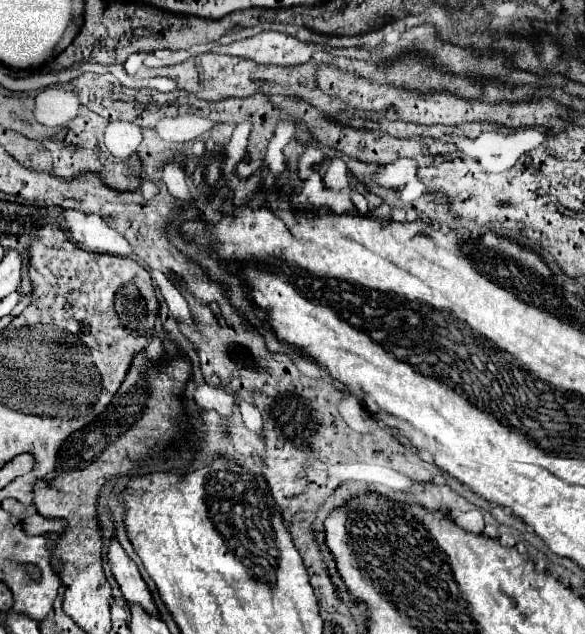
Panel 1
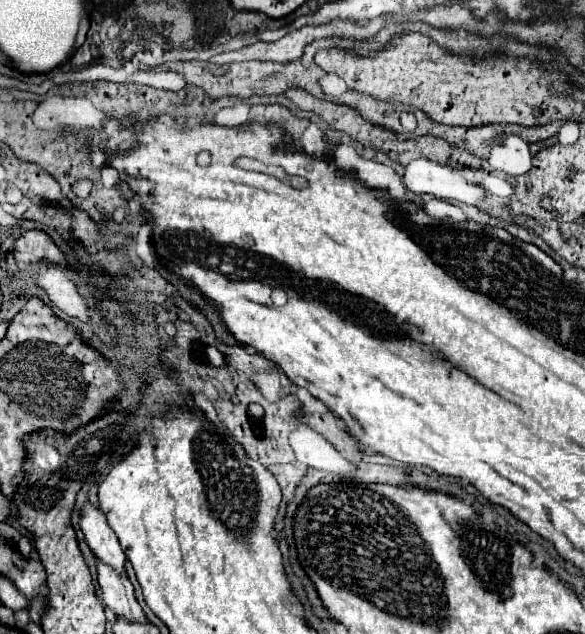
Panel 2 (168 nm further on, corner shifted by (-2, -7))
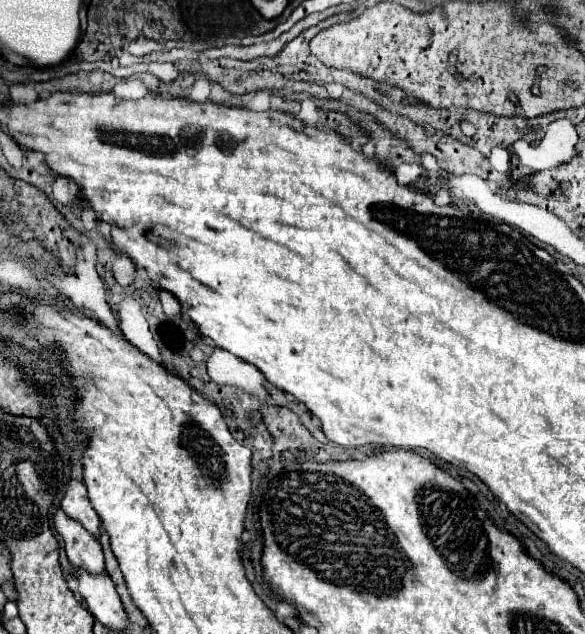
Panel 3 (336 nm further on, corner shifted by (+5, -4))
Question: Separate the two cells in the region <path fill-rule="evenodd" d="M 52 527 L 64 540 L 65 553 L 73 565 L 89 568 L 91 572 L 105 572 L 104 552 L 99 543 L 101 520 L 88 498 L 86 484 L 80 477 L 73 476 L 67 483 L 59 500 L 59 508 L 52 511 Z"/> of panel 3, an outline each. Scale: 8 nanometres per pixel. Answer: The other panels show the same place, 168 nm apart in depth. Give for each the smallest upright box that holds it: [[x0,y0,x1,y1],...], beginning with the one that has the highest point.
[[59,476,101,538],[52,508,105,572]]

